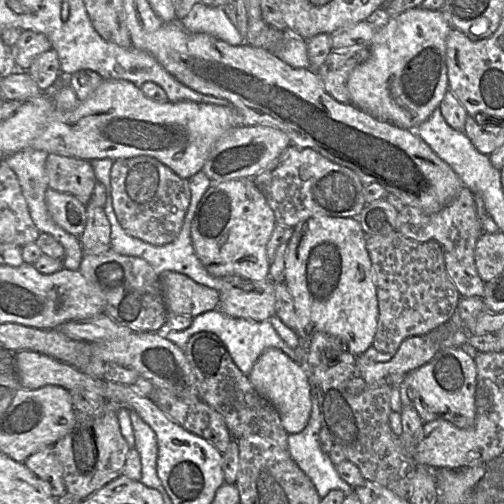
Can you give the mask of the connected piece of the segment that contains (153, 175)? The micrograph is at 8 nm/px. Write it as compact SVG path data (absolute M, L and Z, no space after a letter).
M149 156L114 161L111 169L111 196L116 217L126 233L155 246L169 244L177 238L191 202L189 180L179 177L168 166Z

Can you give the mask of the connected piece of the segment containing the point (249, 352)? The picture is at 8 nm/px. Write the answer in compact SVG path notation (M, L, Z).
M218 308L196 316L191 326L183 331L166 329L164 336L184 351L189 339L199 332L213 332L216 334L225 344L236 366L246 376L250 374L255 362L266 349L278 348L300 364L310 381L311 367L307 361L307 344L302 344L297 333L286 326L277 315L269 320L256 322L244 318L230 317Z

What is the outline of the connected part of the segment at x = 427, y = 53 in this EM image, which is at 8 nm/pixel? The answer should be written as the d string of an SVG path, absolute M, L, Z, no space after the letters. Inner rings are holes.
M417 7L390 17L378 29L369 59L349 76L351 103L379 120L416 130L449 90L446 39L451 29L442 10Z

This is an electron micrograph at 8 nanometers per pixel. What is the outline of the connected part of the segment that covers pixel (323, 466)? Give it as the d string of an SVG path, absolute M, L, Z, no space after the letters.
M311 388L311 413L308 423L301 432L288 435L289 454L313 482L321 499L332 490L340 490L349 495L355 492L355 489L339 476L329 455L321 449L319 437L321 429L320 409Z

